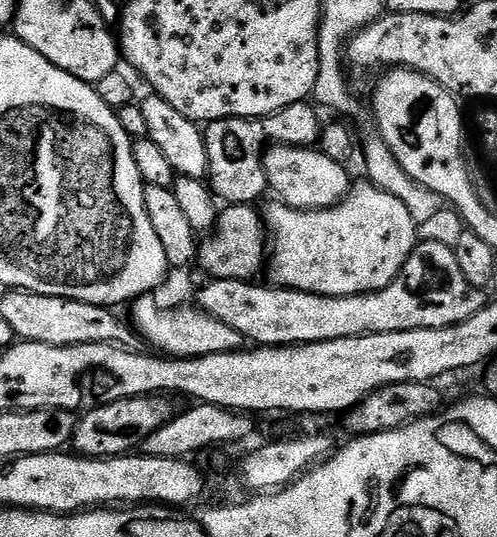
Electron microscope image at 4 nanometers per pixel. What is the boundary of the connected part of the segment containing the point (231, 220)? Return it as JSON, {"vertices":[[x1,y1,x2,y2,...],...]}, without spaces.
{"vertices":[[225,205,216,220,216,229,199,243,198,266,201,266,212,280,234,280,247,282,265,269,266,255,270,250,270,239,261,211,255,205]]}

